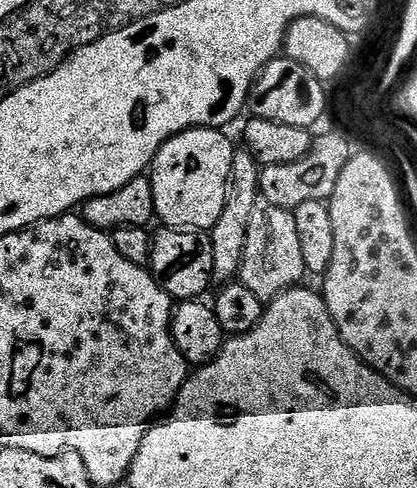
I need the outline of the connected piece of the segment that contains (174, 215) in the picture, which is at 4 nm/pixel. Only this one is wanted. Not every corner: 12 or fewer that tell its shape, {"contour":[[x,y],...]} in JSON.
{"contour":[[172,135],[153,159],[156,218],[212,231],[235,144]]}

